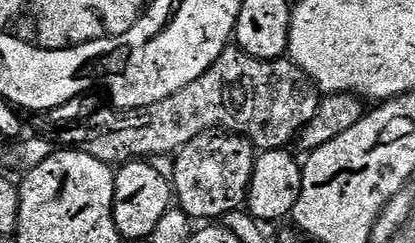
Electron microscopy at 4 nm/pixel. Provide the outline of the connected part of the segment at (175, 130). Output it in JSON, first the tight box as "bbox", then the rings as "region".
{"bbox":[28,45,322,167],"region":[[[235,45],[225,47],[218,61],[214,63],[204,74],[200,74],[198,80],[192,81],[186,88],[180,89],[168,98],[153,100],[149,106],[139,108],[119,119],[117,112],[106,107],[96,112],[85,122],[82,121],[70,128],[56,129],[50,133],[52,127],[49,121],[34,113],[28,119],[29,128],[40,135],[51,135],[51,138],[63,148],[76,149],[84,152],[98,161],[107,163],[113,167],[121,166],[135,159],[150,159],[155,156],[171,156],[185,145],[189,144],[194,137],[205,136],[210,132],[220,130],[231,134],[243,135],[253,147],[261,152],[284,149],[289,146],[288,142],[295,140],[320,108],[322,92],[312,78],[305,73],[291,58],[282,59],[259,59],[252,57]]]}

